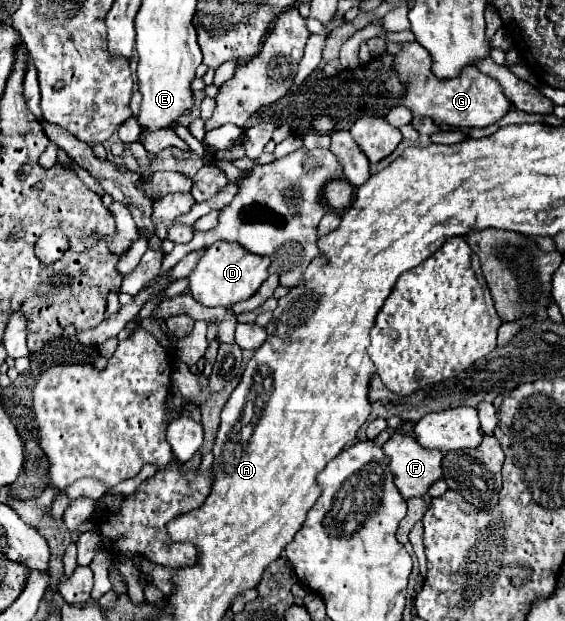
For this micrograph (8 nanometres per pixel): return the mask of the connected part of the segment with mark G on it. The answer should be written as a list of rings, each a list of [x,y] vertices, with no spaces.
[[[418,42],[402,44],[402,50],[396,54],[394,62],[396,72],[406,84],[406,96],[402,98],[402,104],[412,110],[412,114],[428,116],[434,122],[442,122],[456,128],[486,128],[504,118],[504,114],[512,106],[512,102],[504,96],[502,86],[494,78],[482,74],[476,66],[464,68],[458,78],[438,80],[430,70],[430,54],[422,50]]]

